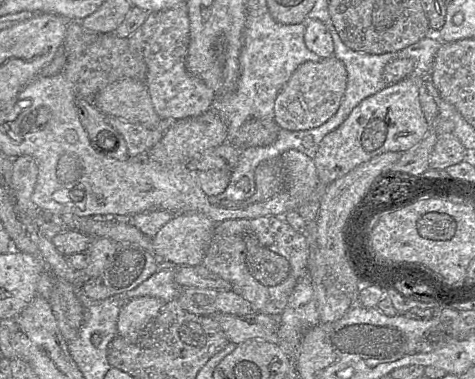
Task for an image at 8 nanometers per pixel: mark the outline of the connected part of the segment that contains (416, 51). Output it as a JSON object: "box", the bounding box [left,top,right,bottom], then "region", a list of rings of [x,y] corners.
{"box":[396,36,459,119],"region":[[[425,36],[418,42],[396,52],[396,58],[411,59],[414,62],[414,70],[411,75],[419,76],[425,80],[426,88],[429,94],[434,98],[438,109],[441,110],[441,116],[452,119],[454,114],[459,112],[445,100],[443,100],[434,86],[431,79],[431,70],[434,58],[443,42],[438,38]]]}

